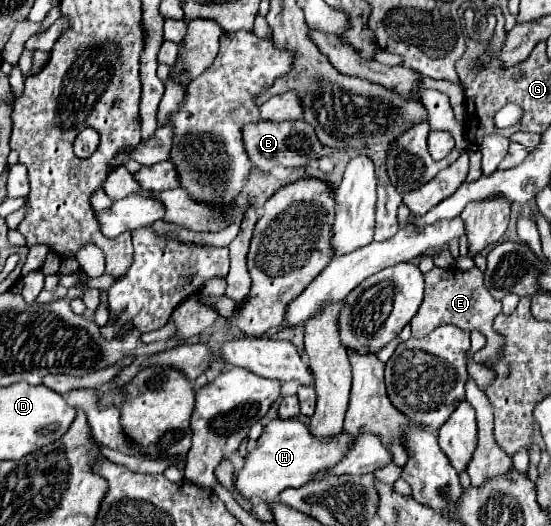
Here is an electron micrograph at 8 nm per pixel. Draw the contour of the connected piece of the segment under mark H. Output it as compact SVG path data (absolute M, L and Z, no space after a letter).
M272 419L258 437L256 449L246 453L244 467L234 473L234 489L244 499L258 497L262 501L274 503L284 489L306 485L308 481L312 481L312 473L328 469L328 465L336 465L336 461L344 457L348 445L354 439L356 437L342 431L332 441L320 441L318 437L312 437L312 433L308 433L308 427L298 419Z

